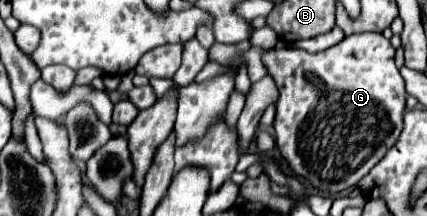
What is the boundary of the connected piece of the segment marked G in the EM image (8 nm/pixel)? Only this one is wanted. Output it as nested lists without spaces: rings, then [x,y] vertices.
[[[360,33],[360,35],[350,35],[344,37],[338,45],[320,51],[320,53],[306,53],[302,49],[296,47],[288,47],[288,51],[276,51],[276,49],[268,49],[262,53],[264,57],[264,67],[268,69],[268,73],[274,77],[278,89],[280,89],[280,97],[276,101],[276,119],[274,119],[274,131],[276,131],[276,147],[282,155],[282,159],[288,163],[288,167],[292,169],[292,173],[300,179],[306,179],[308,183],[312,183],[312,187],[326,191],[328,195],[338,195],[350,187],[354,187],[386,153],[388,149],[392,149],[392,145],[396,145],[400,133],[402,133],[402,113],[406,107],[406,91],[404,91],[404,79],[394,63],[394,47],[390,45],[390,41],[380,35],[380,33]]]

